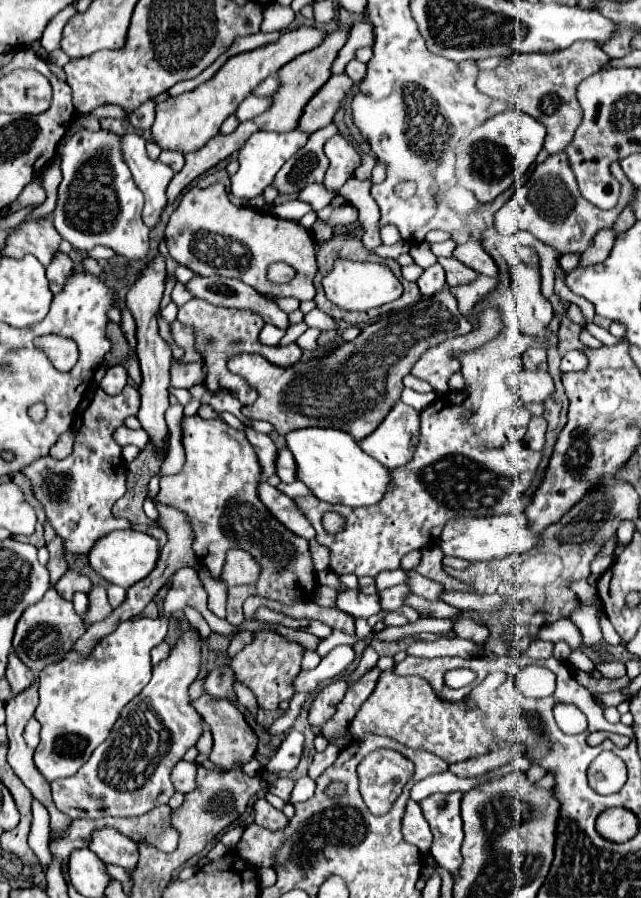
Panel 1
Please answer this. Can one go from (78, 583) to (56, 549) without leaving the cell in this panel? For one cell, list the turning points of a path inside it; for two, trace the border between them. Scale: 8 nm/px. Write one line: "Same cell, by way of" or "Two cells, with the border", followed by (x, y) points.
Two cells, with the border (53, 586), (56, 585), (56, 582), (69, 569)

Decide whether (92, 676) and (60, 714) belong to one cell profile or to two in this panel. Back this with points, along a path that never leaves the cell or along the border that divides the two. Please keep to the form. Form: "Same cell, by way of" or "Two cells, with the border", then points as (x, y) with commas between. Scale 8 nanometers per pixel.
Same cell, by way of (75, 692)

